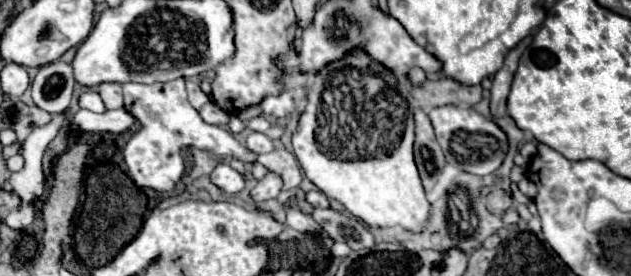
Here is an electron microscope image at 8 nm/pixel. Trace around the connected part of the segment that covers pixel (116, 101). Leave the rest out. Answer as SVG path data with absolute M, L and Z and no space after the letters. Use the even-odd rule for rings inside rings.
M101 83L97 87L97 93L101 95L107 109L121 109L123 107L123 93L121 83Z

